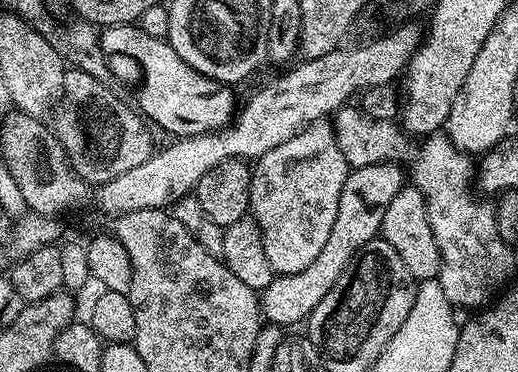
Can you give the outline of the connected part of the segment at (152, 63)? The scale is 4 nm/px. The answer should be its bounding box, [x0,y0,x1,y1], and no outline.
[100,25,236,138]

